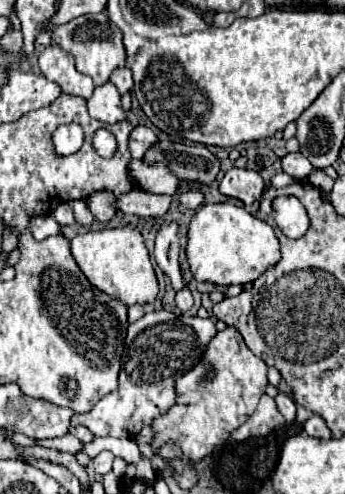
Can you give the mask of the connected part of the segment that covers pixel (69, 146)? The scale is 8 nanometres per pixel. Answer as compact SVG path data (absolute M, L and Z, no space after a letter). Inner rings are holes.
M69 123L69 125L59 125L53 131L53 147L55 147L55 155L59 157L67 157L73 155L81 149L83 145L83 129L77 123Z

